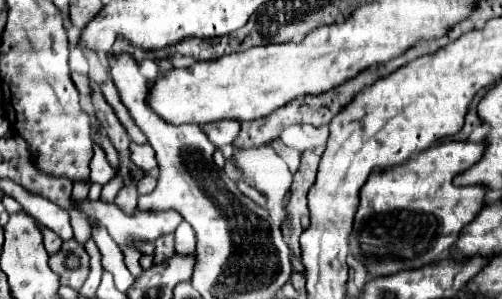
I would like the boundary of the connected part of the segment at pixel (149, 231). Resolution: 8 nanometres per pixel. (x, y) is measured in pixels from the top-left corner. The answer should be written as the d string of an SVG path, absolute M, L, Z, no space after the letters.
M83 199L83 201L79 201L77 205L79 205L79 209L81 209L87 217L99 219L99 223L109 229L109 235L111 235L111 237L117 241L117 245L121 247L121 251L123 251L123 255L125 255L125 265L127 265L127 269L133 273L133 277L139 277L139 273L141 273L141 265L139 265L141 253L139 253L135 247L127 245L127 243L129 243L129 241L139 241L139 237L161 237L161 235L175 233L177 225L183 221L181 213L177 213L177 211L173 211L173 209L171 209L171 211L135 211L133 215L125 215L115 203L109 203L109 201L103 201L103 199L95 199L95 201Z

